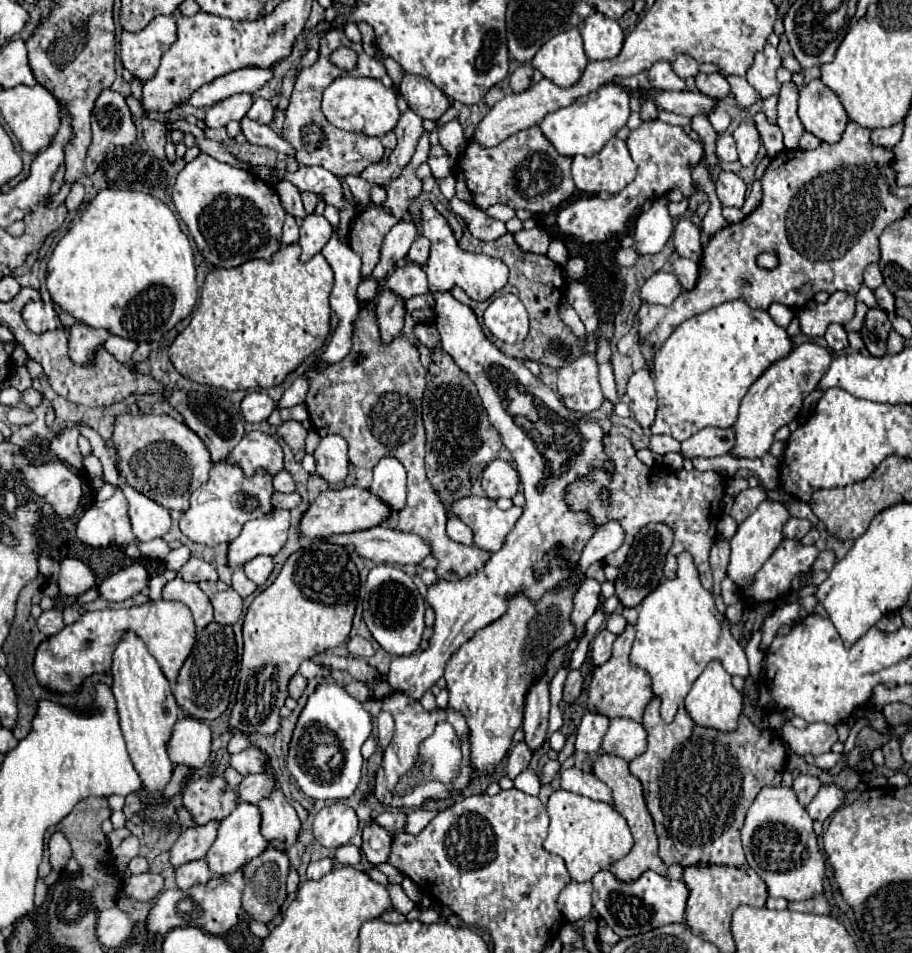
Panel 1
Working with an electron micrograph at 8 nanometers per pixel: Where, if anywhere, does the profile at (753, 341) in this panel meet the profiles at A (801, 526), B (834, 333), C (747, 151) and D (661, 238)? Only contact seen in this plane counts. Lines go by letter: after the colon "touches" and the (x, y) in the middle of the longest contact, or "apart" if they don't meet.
A: apart
B: apart
C: apart
D: apart

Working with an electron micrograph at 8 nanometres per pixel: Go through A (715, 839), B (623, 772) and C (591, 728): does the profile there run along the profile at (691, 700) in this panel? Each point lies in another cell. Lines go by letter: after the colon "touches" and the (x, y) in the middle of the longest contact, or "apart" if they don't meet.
A: touches (708, 727)
B: apart
C: apart

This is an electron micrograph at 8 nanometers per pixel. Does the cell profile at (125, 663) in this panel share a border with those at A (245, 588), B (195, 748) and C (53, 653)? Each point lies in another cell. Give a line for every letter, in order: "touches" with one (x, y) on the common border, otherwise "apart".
A: apart
B: touches (168, 741)
C: touches (148, 652)

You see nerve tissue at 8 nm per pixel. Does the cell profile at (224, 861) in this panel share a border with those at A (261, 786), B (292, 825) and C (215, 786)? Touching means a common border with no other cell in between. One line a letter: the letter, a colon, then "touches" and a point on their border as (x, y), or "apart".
A: touches (248, 802)
B: touches (259, 825)
C: touches (230, 813)

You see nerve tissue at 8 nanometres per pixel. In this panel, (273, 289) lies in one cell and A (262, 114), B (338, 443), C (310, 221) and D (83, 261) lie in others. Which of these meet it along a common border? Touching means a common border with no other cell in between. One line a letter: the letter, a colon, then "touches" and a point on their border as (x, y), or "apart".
A: apart
B: apart
C: touches (301, 252)
D: touches (197, 302)

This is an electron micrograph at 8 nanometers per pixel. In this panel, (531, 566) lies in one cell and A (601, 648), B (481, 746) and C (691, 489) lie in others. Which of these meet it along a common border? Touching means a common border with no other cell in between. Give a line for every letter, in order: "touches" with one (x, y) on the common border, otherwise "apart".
A: apart
B: touches (524, 594)
C: touches (606, 458)

